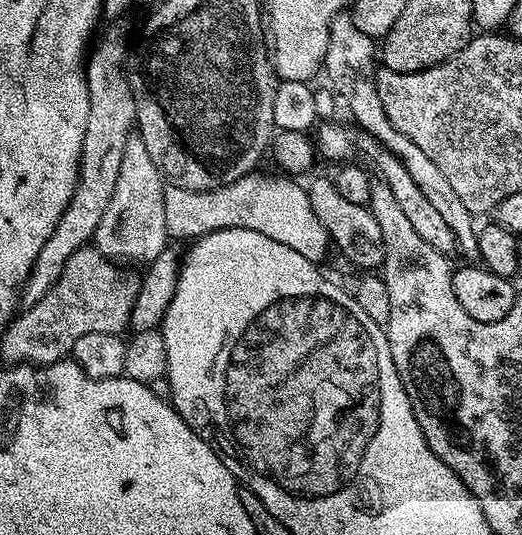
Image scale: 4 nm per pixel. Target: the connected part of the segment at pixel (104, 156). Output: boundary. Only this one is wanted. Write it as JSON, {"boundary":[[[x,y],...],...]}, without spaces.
{"boundary":[[[120,28],[110,29],[98,40],[95,41],[96,49],[94,44],[86,60],[90,114],[86,118],[86,138],[82,142],[78,182],[66,210],[62,210],[62,218],[58,218],[58,226],[54,226],[54,234],[46,238],[42,250],[38,250],[38,258],[34,258],[30,274],[18,296],[19,303],[24,306],[38,302],[38,298],[47,294],[50,286],[56,284],[62,274],[70,254],[85,247],[93,239],[114,192],[123,147],[136,122],[136,103],[130,90],[126,67],[130,56],[130,40],[128,44]]]}

